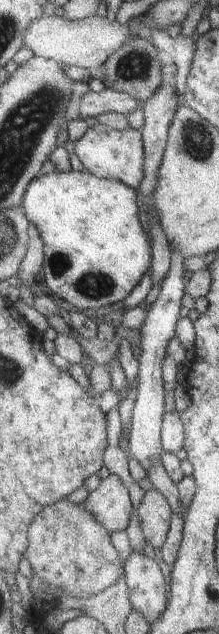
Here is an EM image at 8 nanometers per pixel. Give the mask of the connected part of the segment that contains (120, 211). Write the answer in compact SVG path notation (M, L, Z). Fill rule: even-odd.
M57 169L49 174L38 176L37 179L29 185L25 193L22 208L25 210L25 214L29 218L30 223L34 224L35 228L40 232L40 237L43 239L45 245L45 262L41 276L45 279L50 289L49 292L54 292L54 295L68 301L68 303L76 306L78 310L82 310L100 309L100 307L104 307L104 305L120 303L120 300L124 300L132 293L133 289L136 289L136 286L141 282L141 279L146 275L146 272L151 269L151 265L153 264L153 244L152 241L148 241L148 235L146 235L144 227L140 225L136 201L138 201L138 193L136 193L134 188L116 180L96 177L96 175L85 170L77 172L71 169L63 171Z

